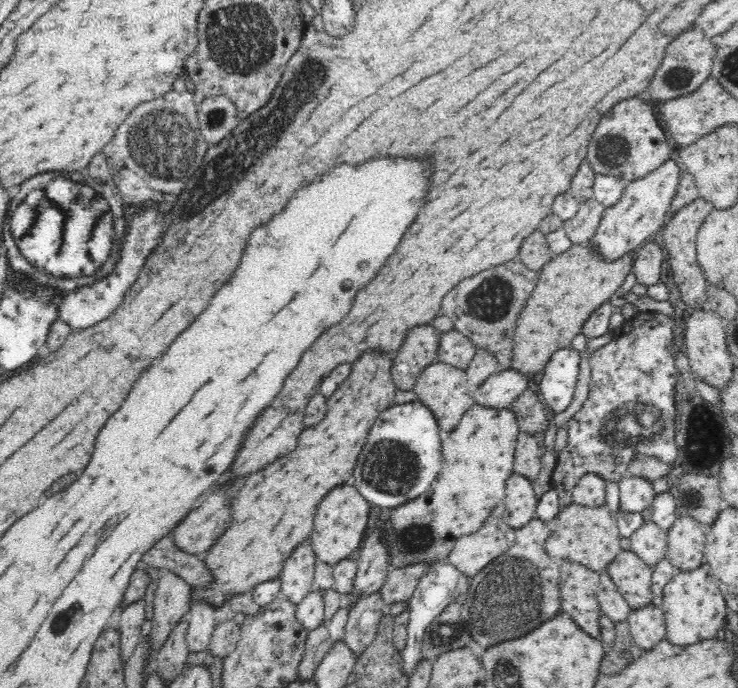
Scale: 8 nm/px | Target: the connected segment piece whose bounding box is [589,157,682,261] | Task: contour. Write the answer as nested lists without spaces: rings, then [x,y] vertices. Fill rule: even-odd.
[[[672,157],[644,178],[627,182],[620,200],[604,210],[598,230],[589,241],[604,261],[613,261],[624,254],[637,252],[645,240],[663,228],[666,214],[670,214],[672,200],[676,196],[676,188],[680,184],[680,176],[682,165],[677,158]]]

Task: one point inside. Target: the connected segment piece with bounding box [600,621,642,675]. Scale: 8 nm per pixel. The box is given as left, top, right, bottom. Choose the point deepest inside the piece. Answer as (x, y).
(624, 650)

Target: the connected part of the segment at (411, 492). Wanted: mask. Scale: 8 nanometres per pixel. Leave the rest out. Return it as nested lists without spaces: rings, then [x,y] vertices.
[[[420,400],[412,401],[409,403],[402,403],[399,405],[391,406],[386,410],[383,410],[378,416],[376,422],[372,425],[372,428],[369,430],[367,443],[362,447],[360,452],[360,458],[356,462],[356,470],[354,470],[354,484],[358,488],[359,494],[364,496],[364,499],[373,507],[375,510],[379,509],[394,509],[396,507],[403,506],[412,500],[415,500],[417,497],[420,497],[422,494],[426,493],[426,490],[430,488],[432,482],[436,481],[440,470],[442,469],[442,445],[444,434],[441,428],[438,426],[438,421],[435,419],[434,413]]]

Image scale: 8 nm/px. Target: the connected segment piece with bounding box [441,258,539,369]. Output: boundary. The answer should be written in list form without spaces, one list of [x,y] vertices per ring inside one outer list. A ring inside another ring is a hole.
[[[520,258],[484,270],[464,282],[460,282],[441,302],[445,316],[454,323],[454,328],[465,334],[477,348],[487,348],[504,368],[512,366],[512,340],[516,330],[516,320],[526,306],[532,290],[536,288],[539,273],[524,266]]]

